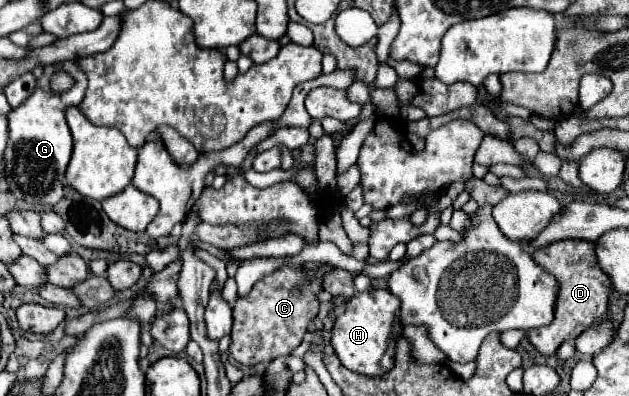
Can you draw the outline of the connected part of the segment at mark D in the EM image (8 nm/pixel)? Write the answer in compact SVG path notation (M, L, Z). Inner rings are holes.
M563 239L547 247L535 249L533 257L541 267L551 271L559 281L559 299L557 299L553 323L547 327L527 331L529 341L535 345L535 349L545 357L549 357L549 355L555 355L555 351L563 341L575 341L587 327L597 323L607 313L609 295L613 287L611 287L611 277L603 273L597 263L595 243L591 241Z

